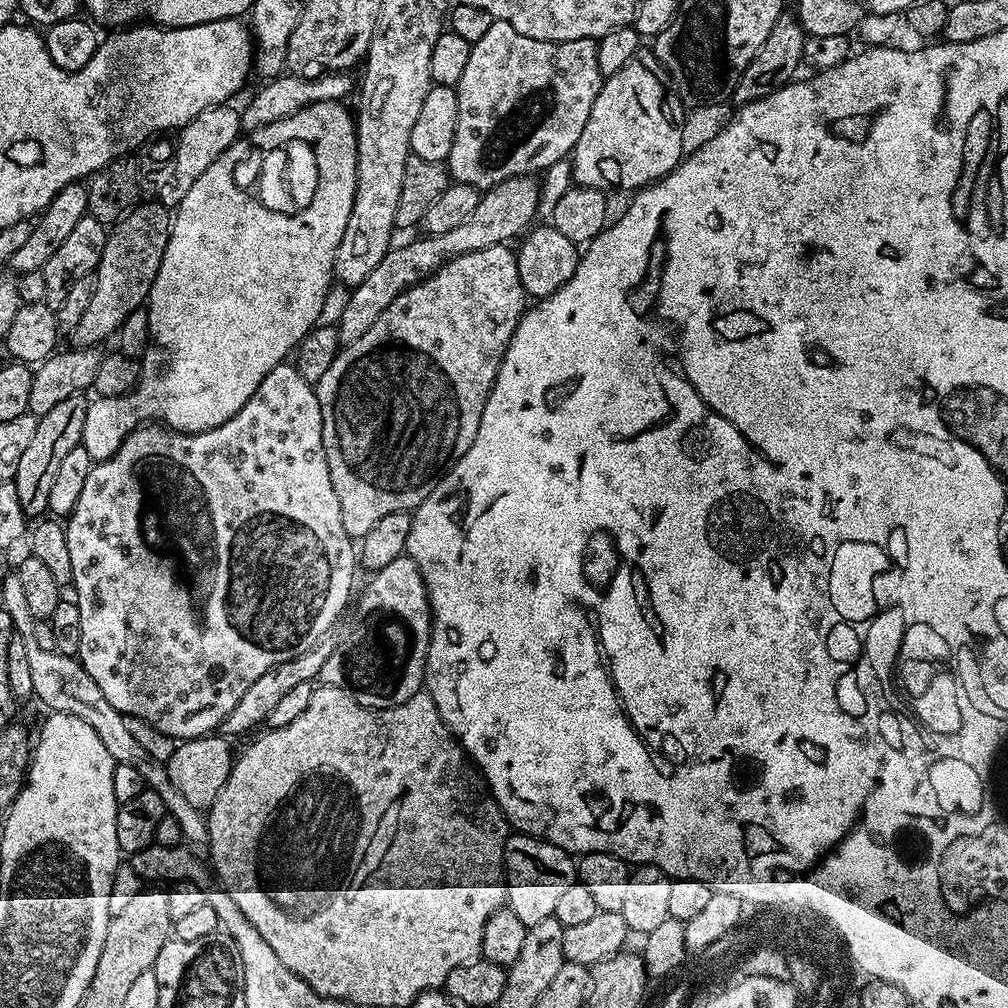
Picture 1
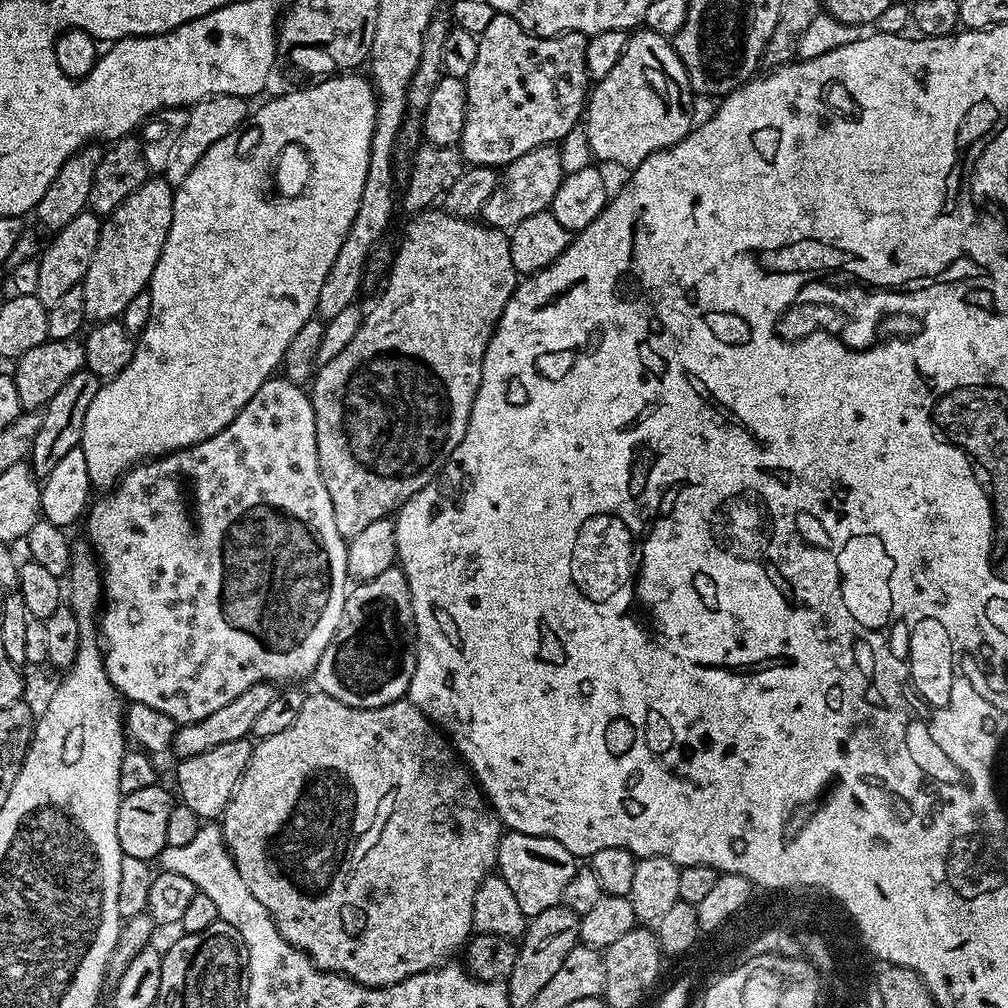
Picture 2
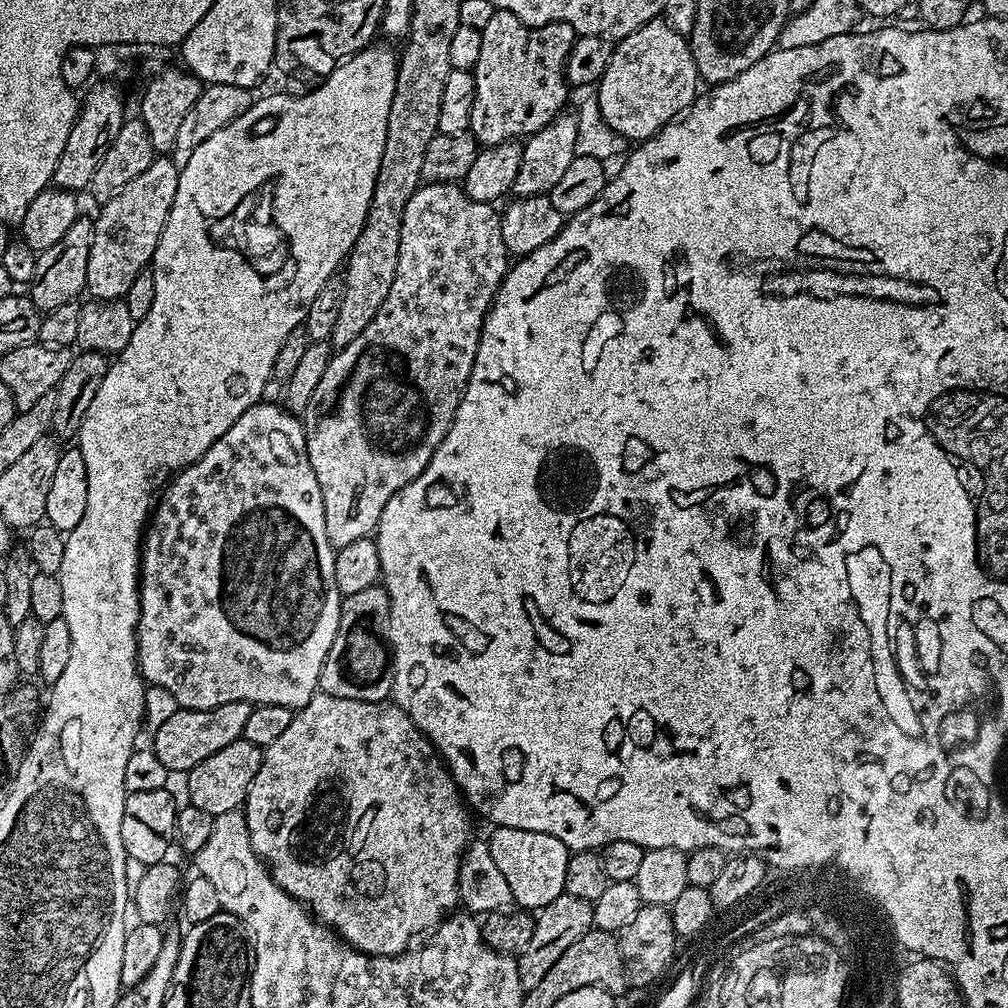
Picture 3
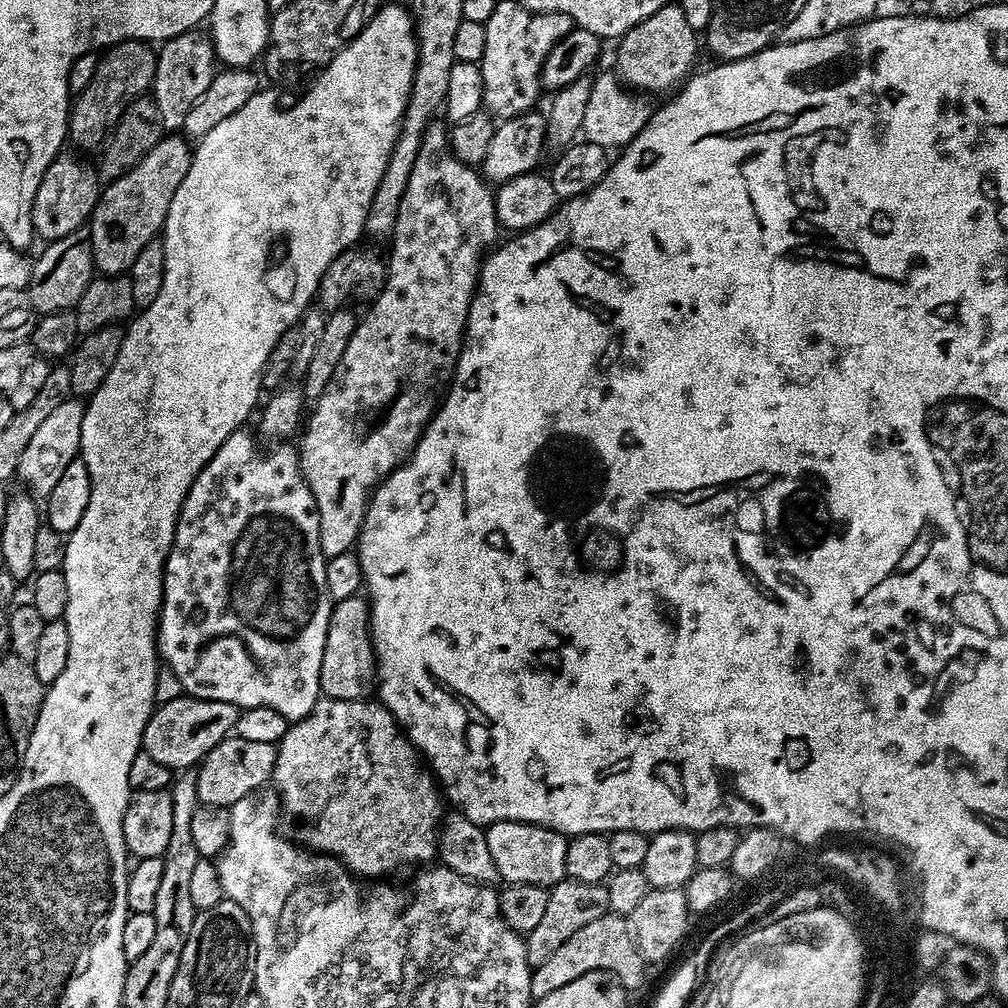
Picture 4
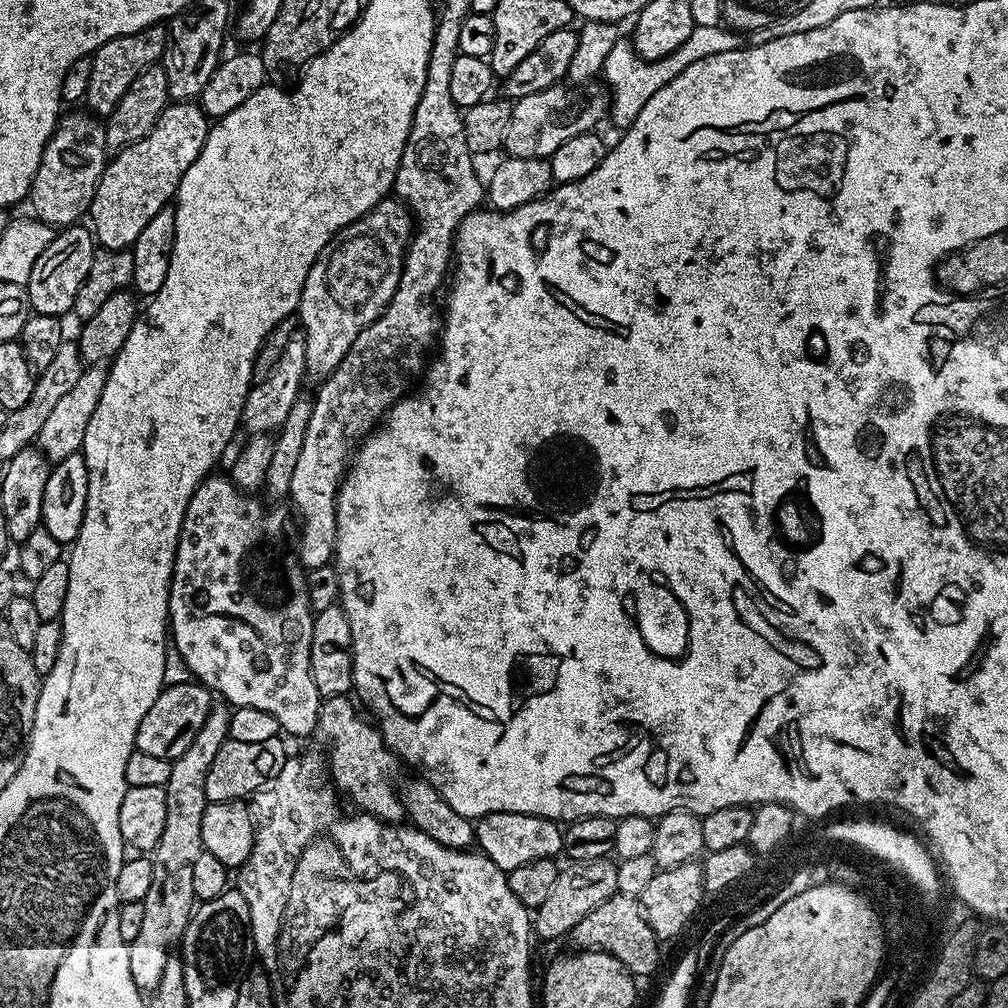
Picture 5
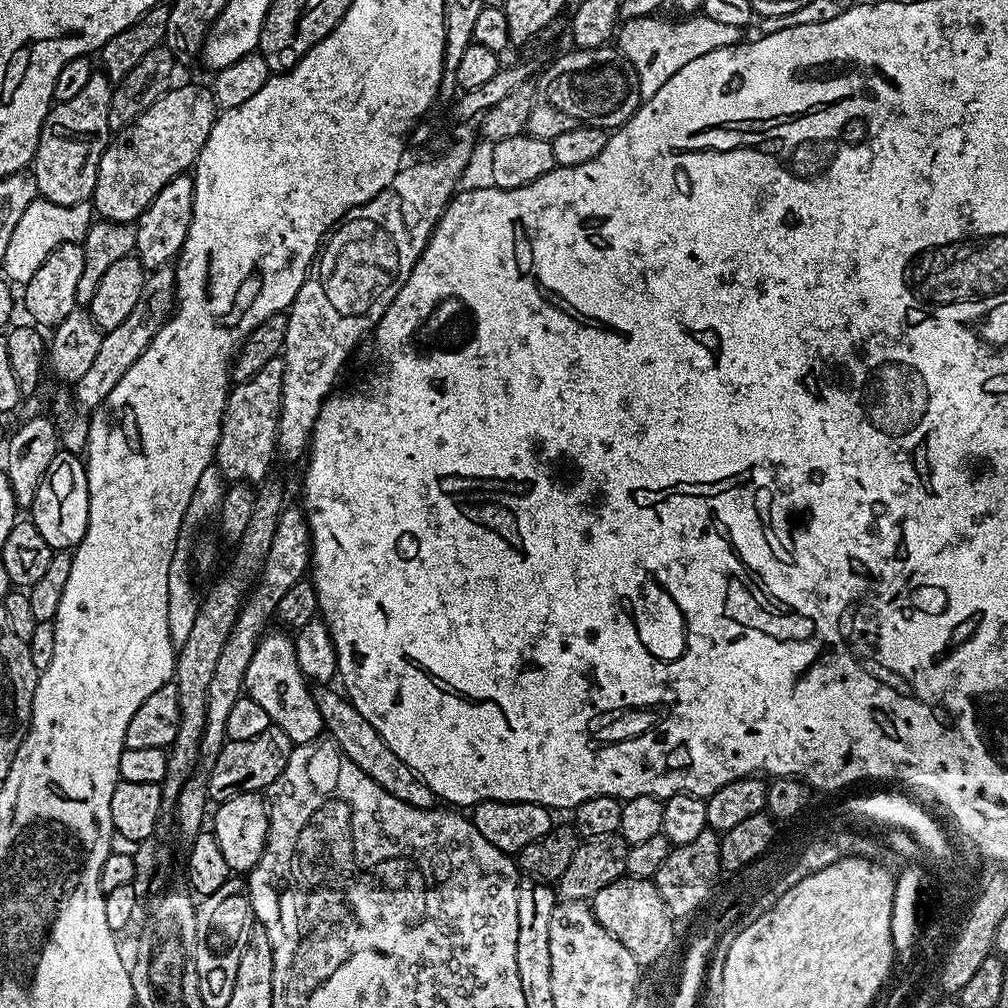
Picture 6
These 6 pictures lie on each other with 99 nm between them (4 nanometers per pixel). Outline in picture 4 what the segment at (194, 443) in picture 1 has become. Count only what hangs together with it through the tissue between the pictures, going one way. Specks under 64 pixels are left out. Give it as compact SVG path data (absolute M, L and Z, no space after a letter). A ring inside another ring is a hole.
M248 430L230 434L222 446L206 462L204 469L197 474L186 498L182 502L182 510L178 514L178 522L174 530L172 548L164 563L164 600L160 604L160 615L156 629L156 647L163 667L174 672L174 678L182 682L185 693L203 700L230 702L238 709L254 706L270 706L270 710L278 710L290 722L306 718L310 710L314 710L316 701L321 699L320 671L322 670L322 654L326 646L326 630L330 622L333 600L326 590L326 566L328 565L324 551L320 548L320 531L318 530L318 506L314 502L314 494L310 494L310 486L300 469L300 457L291 443L280 442L269 452L263 452L256 445L257 437L251 436Z

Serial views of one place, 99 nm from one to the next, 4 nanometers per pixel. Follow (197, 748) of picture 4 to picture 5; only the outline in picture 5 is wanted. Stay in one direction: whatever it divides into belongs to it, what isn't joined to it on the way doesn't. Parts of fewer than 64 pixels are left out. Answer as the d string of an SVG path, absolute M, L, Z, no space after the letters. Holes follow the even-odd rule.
M199 682L169 684L161 688L158 698L154 698L154 706L146 710L146 718L138 722L135 751L177 760L185 752L186 746L194 742L194 734L202 730L202 722L206 722L206 714L210 714L213 703L213 693Z

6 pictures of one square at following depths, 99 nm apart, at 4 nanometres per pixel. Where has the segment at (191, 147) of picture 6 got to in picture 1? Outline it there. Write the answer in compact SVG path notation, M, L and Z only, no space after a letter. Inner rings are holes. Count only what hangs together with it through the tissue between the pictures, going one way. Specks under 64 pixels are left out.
M159 202L144 203L137 203L123 220L111 225L106 238L106 250L102 250L102 258L94 273L94 294L90 297L90 303L86 305L86 314L82 314L82 322L78 322L78 326L70 334L71 343L77 348L94 348L103 345L103 340L111 341L122 322L126 322L126 317L134 314L134 310L145 307L152 283L158 274L158 266L162 266L162 254L166 254L174 216Z

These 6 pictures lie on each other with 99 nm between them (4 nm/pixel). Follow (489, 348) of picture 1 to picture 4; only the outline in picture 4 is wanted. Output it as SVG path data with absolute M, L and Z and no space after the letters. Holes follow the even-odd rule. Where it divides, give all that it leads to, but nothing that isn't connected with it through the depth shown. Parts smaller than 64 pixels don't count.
M439 122L429 124L424 131L418 158L414 160L414 171L410 173L410 182L406 182L406 194L402 194L402 206L398 206L398 218L394 222L394 230L390 237L392 257L389 255L386 260L384 289L367 305L368 313L357 319L354 334L346 346L346 351L342 354L342 362L338 362L326 390L322 390L322 398L314 401L313 408L316 409L313 412L311 409L306 420L306 427L302 432L304 441L298 444L300 469L310 486L310 494L314 494L314 502L318 506L320 548L324 551L325 557L353 551L354 545L360 538L360 528L364 525L364 516L368 513L368 502L373 490L416 451L416 443L420 440L420 435L424 433L424 427L432 420L448 385L452 382L453 374L456 373L460 348L464 344L464 329L468 326L468 311L472 305L472 299L476 297L476 286L480 282L480 265L483 264L489 249L497 243L496 232L498 233L496 197L489 181L473 165L460 159L450 143L450 132L447 127L443 128Z

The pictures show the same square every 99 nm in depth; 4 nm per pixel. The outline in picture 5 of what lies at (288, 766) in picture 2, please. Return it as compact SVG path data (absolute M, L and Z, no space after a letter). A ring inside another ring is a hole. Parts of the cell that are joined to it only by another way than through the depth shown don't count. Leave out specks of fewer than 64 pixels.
M329 696L320 705L320 717L316 723L318 736L328 743L328 768L332 771L331 783L341 797L349 796L357 804L361 813L369 816L377 816L385 822L400 822L405 819L404 802L398 791L396 775L402 769L401 761L386 746L384 737L380 735L379 727L367 724L356 713L357 705L351 704L348 696Z

